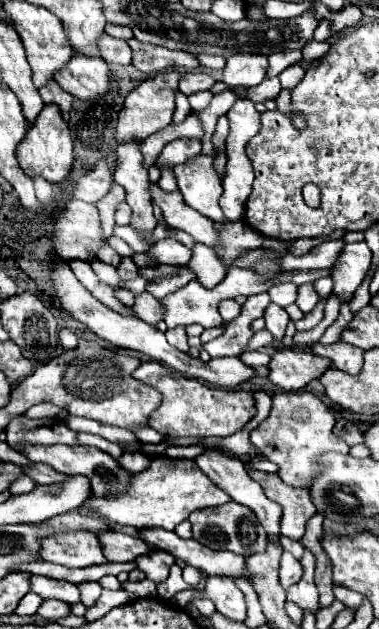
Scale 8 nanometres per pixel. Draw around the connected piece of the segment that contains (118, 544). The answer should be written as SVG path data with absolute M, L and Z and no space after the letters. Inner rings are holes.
M105 532L99 534L97 540L101 542L101 550L109 562L131 562L141 554L147 554L149 548L143 540L121 534L121 532Z

